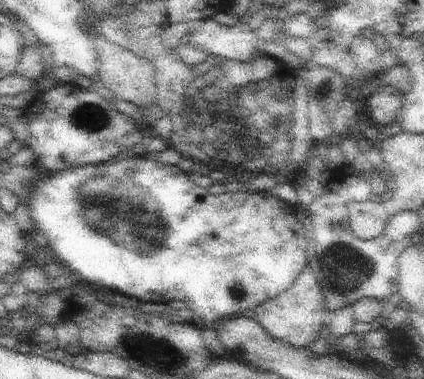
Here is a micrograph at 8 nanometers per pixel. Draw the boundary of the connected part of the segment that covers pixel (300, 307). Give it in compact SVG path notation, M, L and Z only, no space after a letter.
M307 266L289 289L255 307L255 319L269 335L291 345L308 348L317 341L321 327L328 318L326 305L319 281L310 266Z

